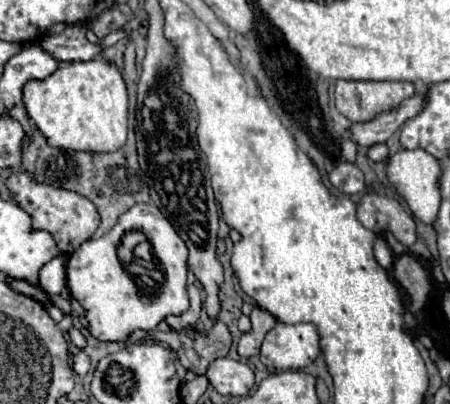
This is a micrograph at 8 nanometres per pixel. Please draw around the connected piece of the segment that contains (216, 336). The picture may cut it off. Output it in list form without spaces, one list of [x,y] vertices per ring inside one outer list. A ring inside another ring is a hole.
[[[214,322],[208,334],[204,334],[202,330],[186,328],[180,332],[154,332],[154,340],[170,344],[170,348],[178,354],[180,364],[198,376],[206,374],[212,360],[224,358],[232,344],[230,332],[222,322]]]

